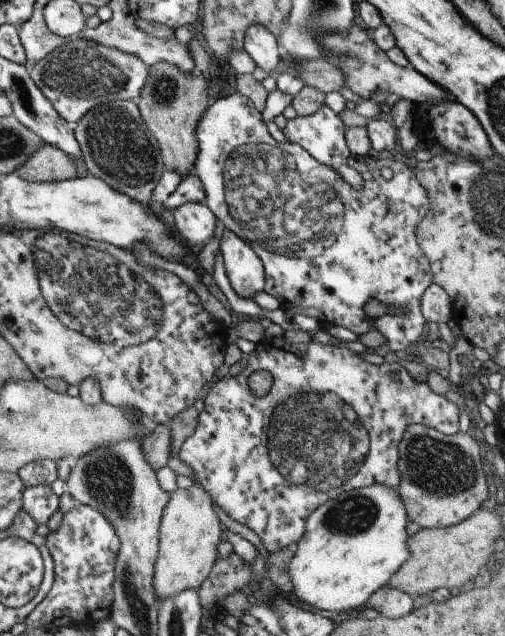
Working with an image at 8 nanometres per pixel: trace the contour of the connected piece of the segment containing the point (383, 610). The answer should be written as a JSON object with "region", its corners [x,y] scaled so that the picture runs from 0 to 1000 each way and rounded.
{"region":[[[762,920],[727,942],[725,951],[727,956],[743,956],[758,970],[788,973],[820,958],[818,942],[802,929]]]}

